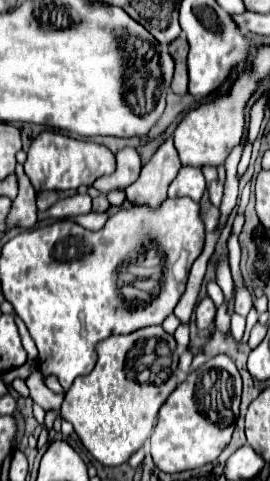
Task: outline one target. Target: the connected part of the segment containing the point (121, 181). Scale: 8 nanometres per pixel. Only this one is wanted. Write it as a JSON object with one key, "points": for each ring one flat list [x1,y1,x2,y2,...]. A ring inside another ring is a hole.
{"points":[[123,148,117,154,117,170,111,176,103,176,95,180,95,188,101,190,103,194,115,190,115,188,127,188,139,178,141,172,141,156,137,154,135,148]]}

